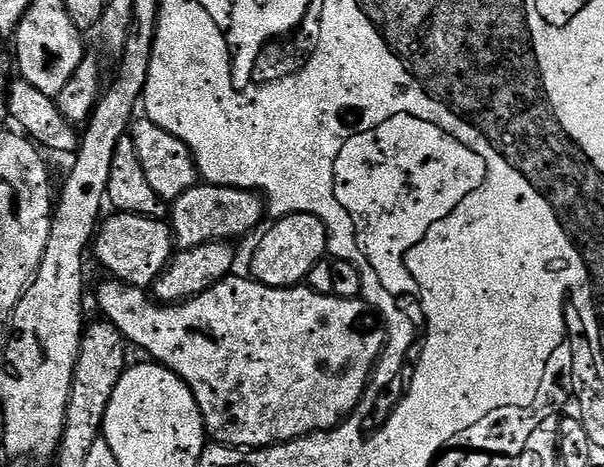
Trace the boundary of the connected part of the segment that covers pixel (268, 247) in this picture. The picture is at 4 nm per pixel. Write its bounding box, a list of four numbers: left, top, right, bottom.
[249,214,329,288]

